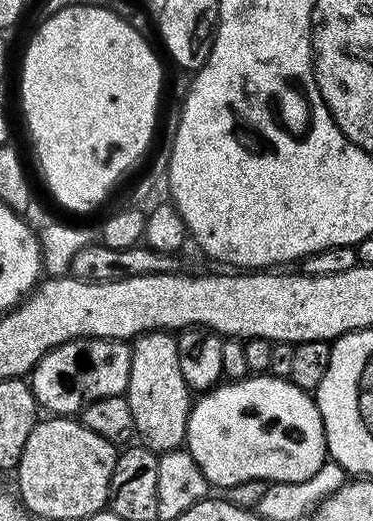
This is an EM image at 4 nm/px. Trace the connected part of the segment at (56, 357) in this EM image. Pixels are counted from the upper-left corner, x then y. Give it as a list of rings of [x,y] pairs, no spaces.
[[[84,339],[69,345],[59,345],[51,349],[31,369],[29,384],[38,404],[51,415],[79,415],[87,405],[107,396],[124,396],[129,383],[131,347],[127,341],[105,341]]]

